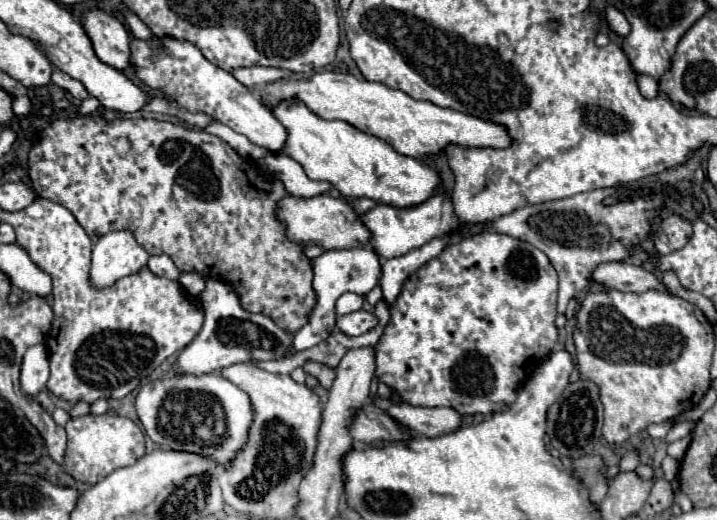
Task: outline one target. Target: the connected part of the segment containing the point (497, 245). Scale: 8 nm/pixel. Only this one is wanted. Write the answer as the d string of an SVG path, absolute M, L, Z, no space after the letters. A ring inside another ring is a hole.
M480 232L480 234L464 236L462 242L452 242L450 246L446 246L446 250L438 258L424 264L416 274L412 274L406 280L402 294L396 298L394 306L390 308L390 322L376 344L376 350L378 350L376 376L380 382L396 390L400 398L404 402L410 402L412 406L448 406L460 414L470 414L470 416L500 412L502 408L514 402L518 386L530 376L532 368L536 368L550 354L550 350L556 344L556 338L558 338L558 328L554 326L556 296L558 296L558 274L542 250L534 248L528 242L522 242L508 234L498 234L498 232Z

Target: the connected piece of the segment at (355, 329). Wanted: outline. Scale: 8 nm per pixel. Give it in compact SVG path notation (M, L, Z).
M358 310L358 312L350 312L344 316L336 318L336 328L340 332L344 332L346 336L360 336L366 334L368 330L372 330L378 324L378 318L366 310Z

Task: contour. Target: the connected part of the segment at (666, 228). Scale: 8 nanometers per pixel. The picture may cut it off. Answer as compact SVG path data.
M672 214L668 218L662 218L658 228L654 230L654 246L660 254L670 254L674 250L680 250L686 246L686 242L692 236L692 222Z

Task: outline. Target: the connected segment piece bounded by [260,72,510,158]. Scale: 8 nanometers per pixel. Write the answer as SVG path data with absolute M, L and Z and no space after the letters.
M312 72L312 76L308 78L282 78L276 82L268 82L260 92L260 102L266 108L274 108L278 106L278 102L292 98L304 102L320 118L344 120L354 128L388 142L396 152L412 158L422 158L424 154L440 154L450 142L470 148L510 146L510 136L506 134L506 128L494 122L486 122L450 108L440 108L432 102L414 100L402 90L388 88L380 82L358 80L352 74Z

